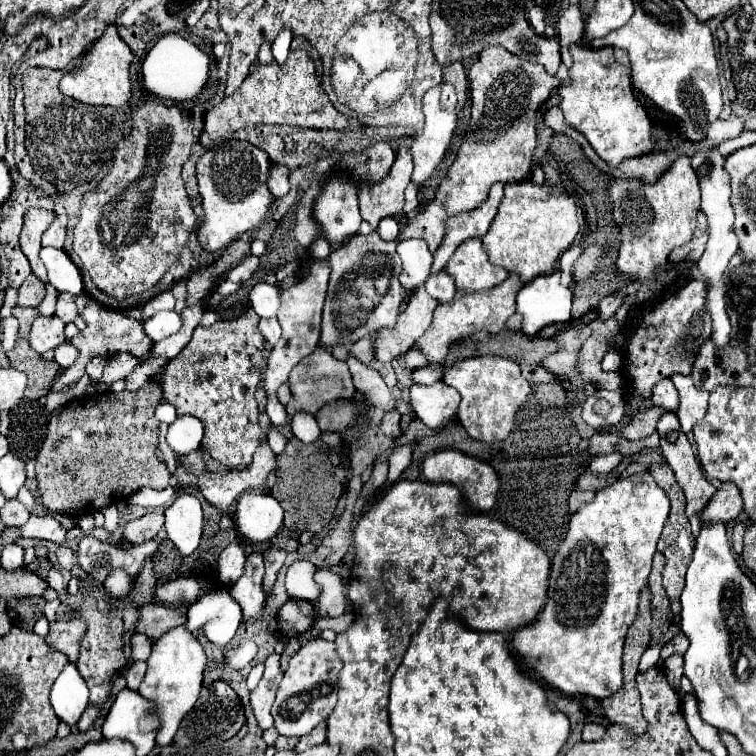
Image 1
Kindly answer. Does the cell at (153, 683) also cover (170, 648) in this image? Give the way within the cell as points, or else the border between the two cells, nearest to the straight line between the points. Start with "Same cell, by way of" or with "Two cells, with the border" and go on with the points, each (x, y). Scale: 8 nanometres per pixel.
Same cell, by way of (163, 666)

